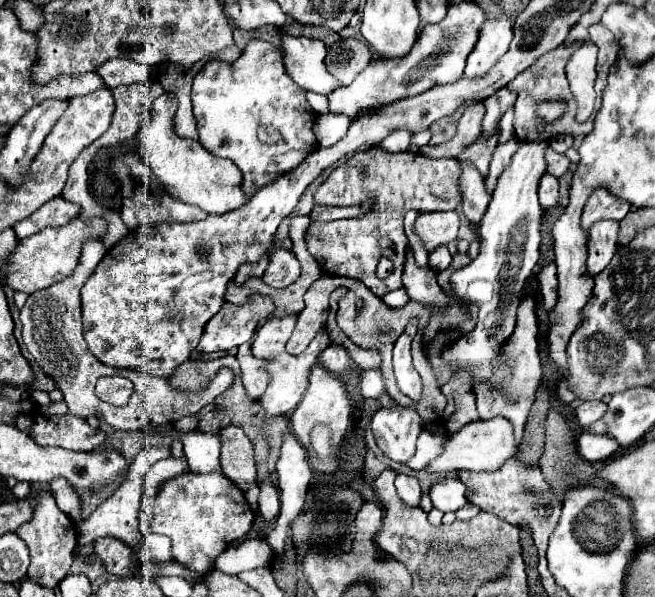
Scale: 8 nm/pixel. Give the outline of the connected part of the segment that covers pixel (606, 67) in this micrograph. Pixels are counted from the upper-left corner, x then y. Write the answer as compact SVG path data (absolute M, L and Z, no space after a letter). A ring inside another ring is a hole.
M595 24L589 28L589 40L599 48L599 62L597 62L597 82L595 82L595 90L597 90L597 102L595 102L595 110L599 110L601 104L601 96L603 90L607 86L607 74L615 62L615 56L619 54L619 46L613 38L613 34L603 26L603 24Z

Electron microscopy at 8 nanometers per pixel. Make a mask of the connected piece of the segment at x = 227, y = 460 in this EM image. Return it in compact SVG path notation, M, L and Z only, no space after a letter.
M227 426L221 430L221 466L233 482L251 484L257 480L253 444L239 426Z

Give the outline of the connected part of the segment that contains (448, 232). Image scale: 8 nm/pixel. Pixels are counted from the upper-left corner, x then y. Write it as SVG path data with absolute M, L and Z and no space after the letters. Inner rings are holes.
M425 212L425 214L419 214L413 226L413 232L419 236L427 252L455 240L457 230L459 230L457 212Z

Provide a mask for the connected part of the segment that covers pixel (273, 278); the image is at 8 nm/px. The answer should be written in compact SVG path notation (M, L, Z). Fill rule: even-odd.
M283 246L269 254L269 266L263 274L263 282L273 288L285 288L299 278L299 260Z

